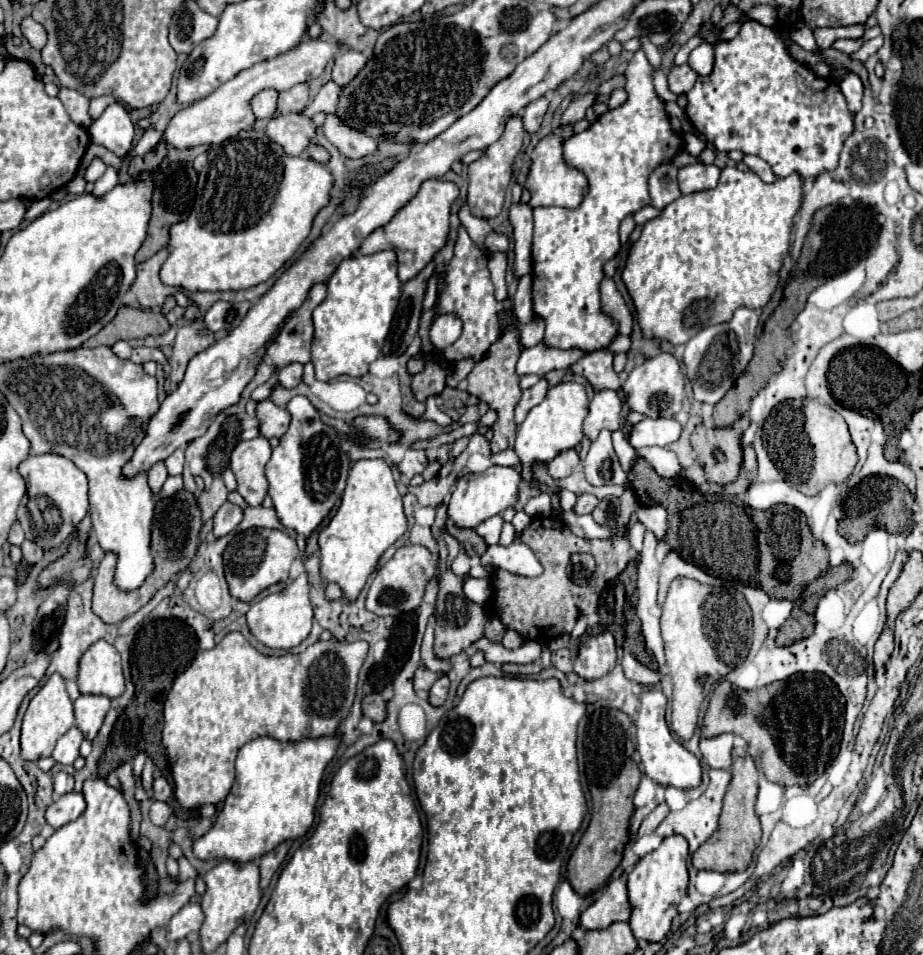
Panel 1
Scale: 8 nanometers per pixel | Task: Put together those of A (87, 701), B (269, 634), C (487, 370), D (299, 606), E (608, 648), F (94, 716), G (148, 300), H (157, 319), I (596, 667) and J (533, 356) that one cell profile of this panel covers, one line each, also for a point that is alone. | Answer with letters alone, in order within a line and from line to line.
A F
B D
C
E I
G
H
J

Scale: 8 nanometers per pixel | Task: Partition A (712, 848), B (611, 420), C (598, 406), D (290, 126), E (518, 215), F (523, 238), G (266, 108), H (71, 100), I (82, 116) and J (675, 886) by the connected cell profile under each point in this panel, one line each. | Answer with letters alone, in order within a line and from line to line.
A
B C
D
E F
G
H I
J

